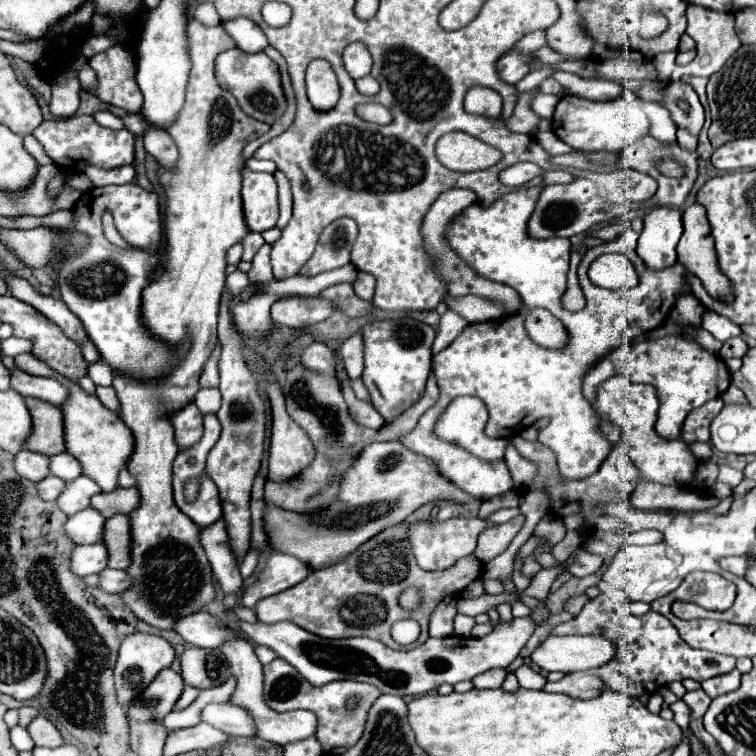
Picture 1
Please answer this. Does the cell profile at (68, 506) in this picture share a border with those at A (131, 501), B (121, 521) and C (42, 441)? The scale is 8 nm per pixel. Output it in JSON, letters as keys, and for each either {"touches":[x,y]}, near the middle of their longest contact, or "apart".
{"A":{"touches":[93,496]},"B":"apart","C":"apart"}

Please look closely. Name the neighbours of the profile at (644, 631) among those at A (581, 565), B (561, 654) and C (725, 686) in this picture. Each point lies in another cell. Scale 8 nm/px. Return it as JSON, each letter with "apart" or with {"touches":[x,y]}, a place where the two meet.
{"A":"apart","B":{"touches":[593,635]},"C":{"touches":[718,675]}}

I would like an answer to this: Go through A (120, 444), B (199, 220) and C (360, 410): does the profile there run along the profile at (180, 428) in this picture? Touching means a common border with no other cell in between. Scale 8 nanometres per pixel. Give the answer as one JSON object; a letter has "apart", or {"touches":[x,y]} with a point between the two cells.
{"A":"apart","B":{"touches":[171,423]},"C":"apart"}

